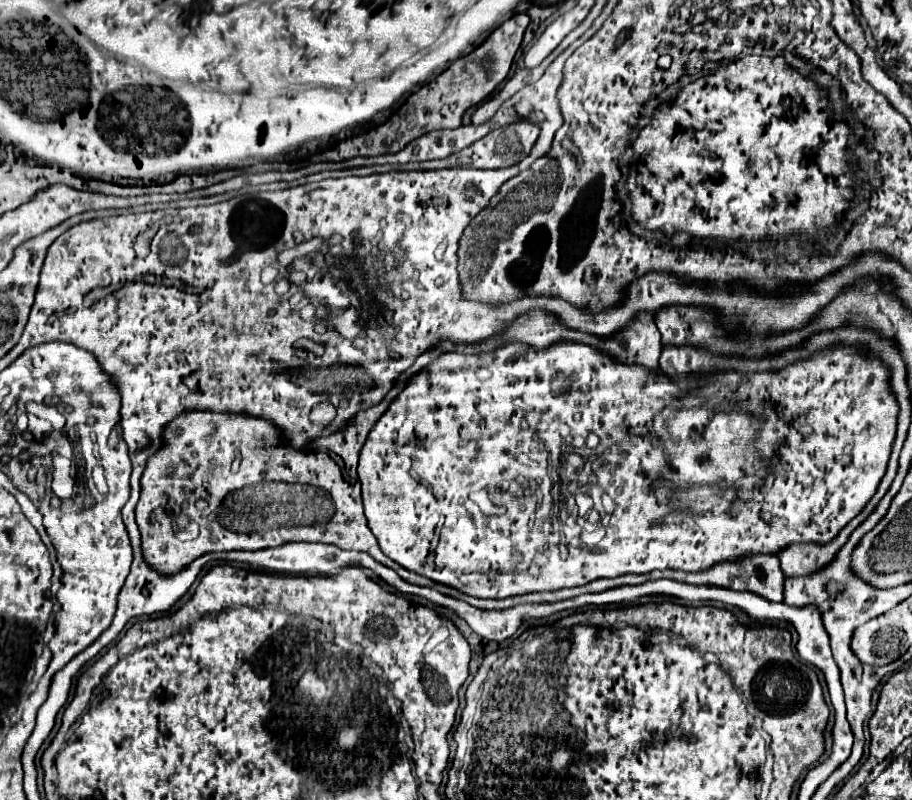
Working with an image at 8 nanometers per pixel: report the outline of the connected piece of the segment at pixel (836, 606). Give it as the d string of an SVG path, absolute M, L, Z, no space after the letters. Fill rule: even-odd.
M846 544L836 560L814 576L806 576L806 580L786 580L786 604L788 606L816 606L822 616L822 624L830 636L830 644L846 644L846 628L858 628L860 624L878 616L878 608L874 608L874 588L870 586L870 596L866 596L866 582L854 574L850 568L852 562L852 546Z

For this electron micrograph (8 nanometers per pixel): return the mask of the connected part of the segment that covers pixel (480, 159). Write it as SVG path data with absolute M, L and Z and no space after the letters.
M518 122L518 124L508 124L504 128L498 128L498 132L492 132L490 136L474 142L472 146L456 152L454 156L448 156L444 160L430 160L430 162L414 162L414 164L388 164L390 170L438 170L438 168L454 168L454 166L464 166L464 168L506 168L516 162L520 162L524 156L530 154L536 138L540 134L540 128L532 122Z

